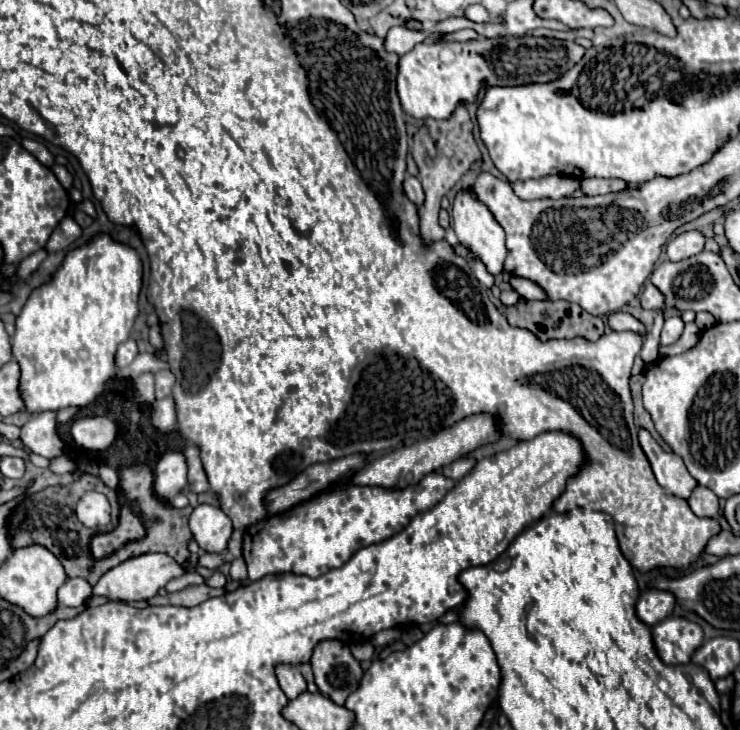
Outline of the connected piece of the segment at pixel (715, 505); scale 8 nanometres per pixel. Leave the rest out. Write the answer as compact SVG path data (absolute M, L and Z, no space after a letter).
M698 486L692 496L688 498L688 504L692 508L692 512L700 518L716 518L720 512L720 502L718 496L704 486Z

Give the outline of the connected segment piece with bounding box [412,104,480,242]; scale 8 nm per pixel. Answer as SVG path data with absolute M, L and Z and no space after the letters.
M460 104L460 106L456 106L452 118L448 118L448 120L428 118L412 140L412 156L418 164L420 182L422 182L424 194L426 194L424 206L418 208L420 210L420 230L422 230L424 242L434 242L434 240L444 238L446 232L438 224L440 200L462 178L462 174L470 168L470 164L480 158L480 150L472 136L472 128L474 128L474 124L468 116L466 104Z

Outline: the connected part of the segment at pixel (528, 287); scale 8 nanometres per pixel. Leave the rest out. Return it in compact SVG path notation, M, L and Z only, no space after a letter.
M512 276L510 278L510 284L512 288L526 300L548 300L548 296L544 294L544 290L540 286L536 286L534 282L526 280L526 278L518 278L518 276Z

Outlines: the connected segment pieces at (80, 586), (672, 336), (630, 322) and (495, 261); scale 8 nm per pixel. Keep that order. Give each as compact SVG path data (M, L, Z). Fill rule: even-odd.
M68 578L58 590L58 602L62 606L82 606L92 596L92 586L84 578Z
M674 314L668 316L662 328L662 346L674 344L682 336L682 328L684 328L684 322L680 320L680 316L674 316Z
M612 312L612 314L608 314L608 326L612 330L616 330L616 332L620 332L620 330L634 330L638 334L646 334L644 324L638 322L632 314L626 314L626 312Z
M468 190L458 192L458 196L454 200L454 206L452 206L452 230L454 230L456 242L466 250L468 258L480 260L492 276L498 276L498 274L504 272L504 258L506 258L504 230L494 220L490 210L484 204L480 204L478 200L474 200L468 194Z

